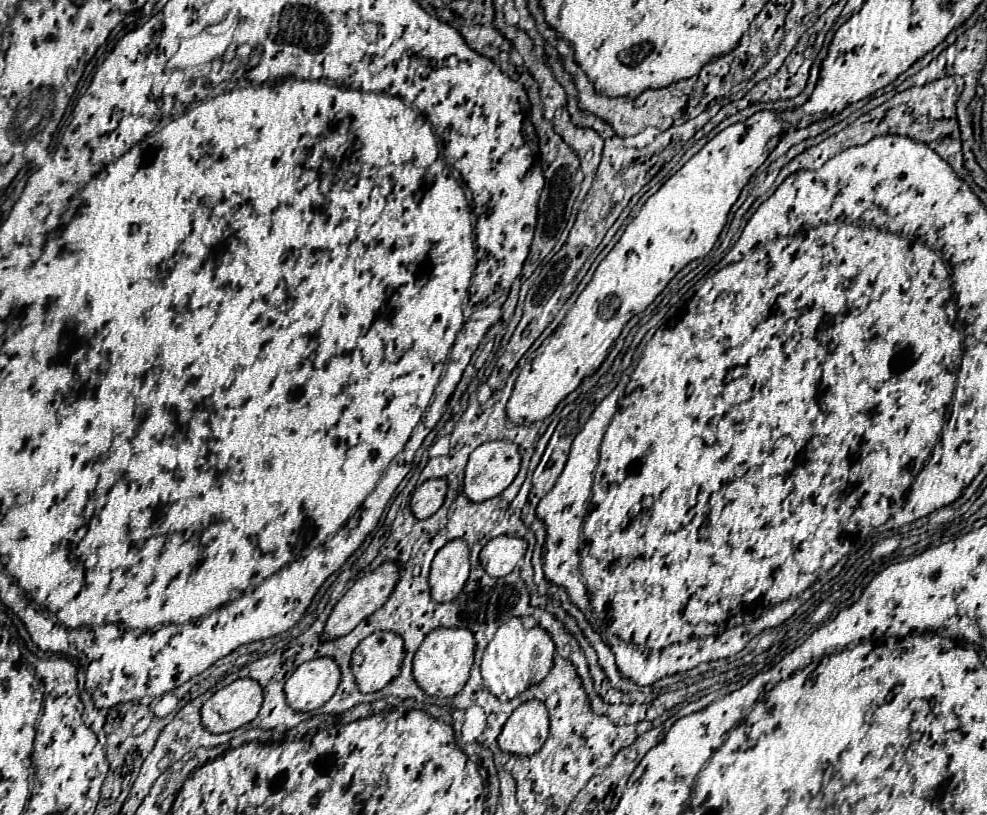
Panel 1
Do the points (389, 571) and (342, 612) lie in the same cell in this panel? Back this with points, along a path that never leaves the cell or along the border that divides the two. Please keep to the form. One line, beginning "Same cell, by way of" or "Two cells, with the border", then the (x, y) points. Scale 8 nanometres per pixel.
Same cell, by way of (361, 590)

